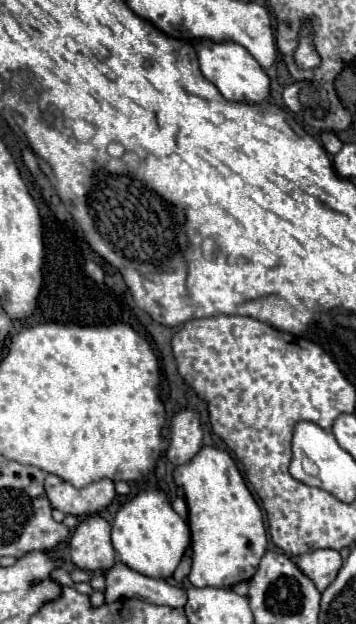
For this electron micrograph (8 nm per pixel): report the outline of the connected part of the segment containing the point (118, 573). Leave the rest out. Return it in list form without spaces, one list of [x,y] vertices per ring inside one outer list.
[[[114,564],[106,574],[106,602],[116,602],[120,598],[138,598],[170,608],[184,608],[188,600],[186,590],[180,586],[134,572],[126,564]]]

